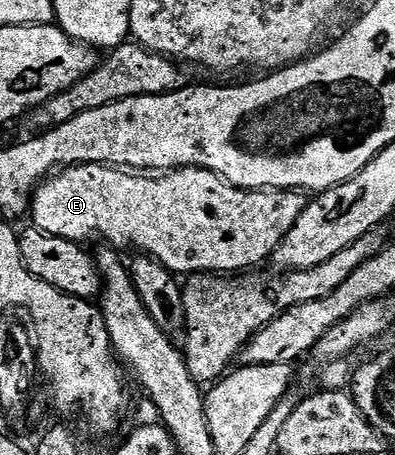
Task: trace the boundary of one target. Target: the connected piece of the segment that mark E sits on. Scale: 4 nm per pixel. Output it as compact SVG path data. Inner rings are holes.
M73 165L64 168L58 175L51 175L39 181L33 192L33 204L29 209L30 224L36 229L45 231L49 235L57 235L61 239L69 239L80 243L88 243L94 237L104 237L106 244L112 249L125 251L135 249L136 254L156 257L170 273L176 275L194 275L196 273L214 273L216 275L235 275L240 271L251 271L254 265L259 265L263 260L270 258L275 248L283 242L285 235L297 223L301 211L307 206L308 198L302 192L290 189L239 189L231 185L223 177L218 177L208 169L198 169L184 165L182 169L169 169L156 172L154 175L140 175L135 171L128 171L123 167L114 165Z

